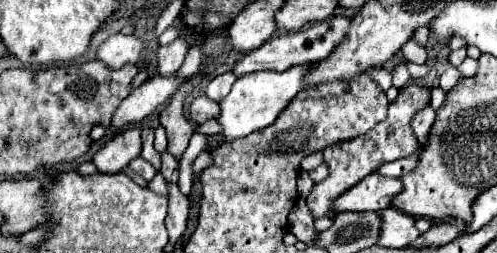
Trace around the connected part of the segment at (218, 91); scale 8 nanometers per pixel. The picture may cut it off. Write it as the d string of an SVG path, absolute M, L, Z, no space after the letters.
M222 73L222 75L216 75L214 79L208 81L206 89L204 89L204 95L208 95L210 99L214 101L222 101L228 93L230 93L230 87L232 83L236 81L236 77L232 73Z

